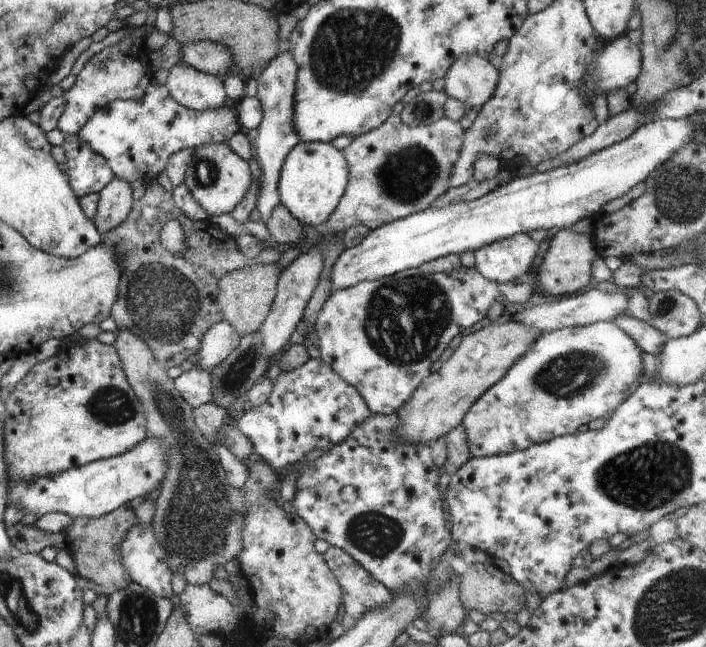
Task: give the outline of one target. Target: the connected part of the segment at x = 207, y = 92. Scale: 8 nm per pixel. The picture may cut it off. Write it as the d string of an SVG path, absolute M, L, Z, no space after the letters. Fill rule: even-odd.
M184 62L169 68L165 85L178 104L196 112L218 110L228 98L223 78L196 70Z

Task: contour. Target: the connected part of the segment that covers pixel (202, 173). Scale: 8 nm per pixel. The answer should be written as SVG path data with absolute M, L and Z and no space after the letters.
M226 141L198 146L191 156L184 183L194 198L210 216L231 213L236 204L246 196L253 182L248 161L234 154Z

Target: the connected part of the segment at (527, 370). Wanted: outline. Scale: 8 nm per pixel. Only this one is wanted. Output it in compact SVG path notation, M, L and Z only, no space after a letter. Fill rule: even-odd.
M598 321L591 325L543 332L530 346L528 354L515 362L506 376L476 400L464 415L470 457L526 450L532 444L574 434L580 426L592 420L609 419L616 408L642 384L642 374L646 371L648 369L642 360L642 350L614 322Z

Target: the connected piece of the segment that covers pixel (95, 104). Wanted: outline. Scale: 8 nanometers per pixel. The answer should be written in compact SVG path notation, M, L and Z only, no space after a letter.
M155 25L142 27L132 27L132 30L136 30L134 34L122 38L116 46L108 46L108 48L103 48L98 54L89 58L83 65L77 68L77 81L72 86L72 88L67 91L62 91L64 100L66 100L64 105L64 110L62 111L62 116L58 120L58 130L64 132L66 135L76 135L79 129L90 120L90 117L103 106L106 106L109 102L115 100L140 100L146 92L147 86L153 82L154 73L150 55L151 52L145 48L145 40L148 38L149 34L157 30Z

